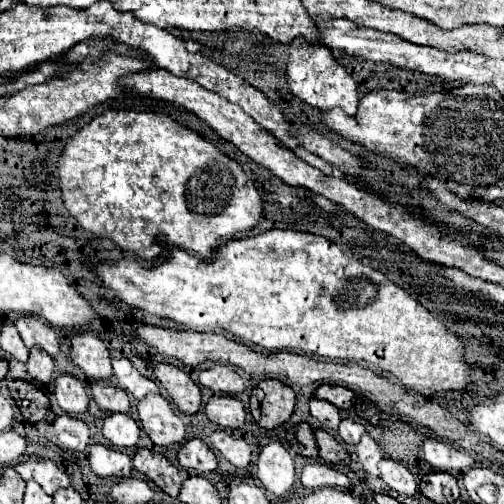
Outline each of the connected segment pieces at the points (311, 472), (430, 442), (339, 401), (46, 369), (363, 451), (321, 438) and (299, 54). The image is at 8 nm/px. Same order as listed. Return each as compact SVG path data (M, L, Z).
M306 464L300 472L300 482L306 486L306 488L324 488L324 486L330 486L330 488L348 488L351 486L350 480L342 472L326 466L326 464Z
M428 438L424 442L424 450L422 450L424 460L440 472L448 472L448 474L462 474L468 472L474 466L474 458L462 450L456 450L454 446L446 444L446 442L438 442L434 438Z
M324 384L316 390L314 394L320 400L326 400L330 404L334 404L336 408L350 408L352 404L352 390L344 388L344 386L332 386L332 384Z
M32 346L32 348L30 348L30 358L28 358L26 366L28 366L28 374L30 374L38 384L46 384L46 382L52 378L54 360L52 360L44 350L40 350L38 346Z
M364 434L362 440L358 442L356 454L358 454L360 464L378 464L382 460L382 452L380 452L378 444L368 434Z
M316 428L314 430L314 438L318 442L316 446L318 446L318 452L320 452L320 458L326 464L338 466L338 464L348 464L350 462L350 454L348 454L346 446L342 446L332 434L328 434L322 428Z
M310 46L306 50L292 48L288 62L286 62L286 80L288 80L288 90L310 106L316 106L316 108L340 106L346 114L350 116L356 114L356 108L358 108L356 88L358 86L354 78L344 70L344 66L340 66L332 58L332 52L326 50L324 46L316 46L316 48Z

